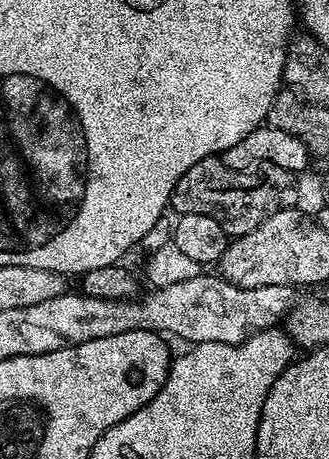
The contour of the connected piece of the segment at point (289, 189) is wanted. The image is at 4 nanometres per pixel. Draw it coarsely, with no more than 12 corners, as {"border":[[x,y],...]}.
{"border":[[192,163],[175,214],[208,215],[230,239],[295,208],[295,174]]}

